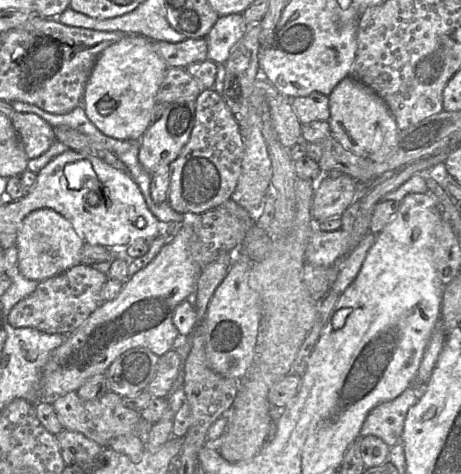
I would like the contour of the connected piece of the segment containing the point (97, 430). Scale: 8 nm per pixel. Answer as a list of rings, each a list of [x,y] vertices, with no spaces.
[[[71,391],[56,398],[52,405],[64,430],[80,432],[102,447],[108,447],[117,436],[136,433],[136,426],[142,419],[140,412],[126,407],[123,397],[112,391],[92,400],[82,400],[76,391]]]

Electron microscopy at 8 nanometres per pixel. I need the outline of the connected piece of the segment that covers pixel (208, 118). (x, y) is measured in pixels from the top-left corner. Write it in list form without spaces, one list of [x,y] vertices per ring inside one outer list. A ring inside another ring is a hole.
[[[205,89],[195,100],[195,123],[189,141],[170,165],[168,204],[185,216],[197,216],[232,198],[238,183],[243,159],[240,124],[222,95]]]

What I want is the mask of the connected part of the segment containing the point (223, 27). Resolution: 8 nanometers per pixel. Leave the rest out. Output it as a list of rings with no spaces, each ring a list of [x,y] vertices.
[[[243,13],[219,17],[205,37],[208,46],[207,59],[225,64],[232,49],[241,41],[249,27]]]

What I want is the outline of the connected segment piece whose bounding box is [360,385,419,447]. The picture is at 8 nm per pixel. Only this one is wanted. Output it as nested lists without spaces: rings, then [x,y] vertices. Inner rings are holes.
[[[412,385],[395,399],[373,408],[362,425],[360,436],[377,436],[389,447],[399,443],[407,412],[417,402],[418,397],[418,388]]]

